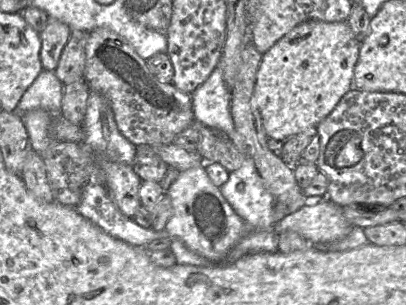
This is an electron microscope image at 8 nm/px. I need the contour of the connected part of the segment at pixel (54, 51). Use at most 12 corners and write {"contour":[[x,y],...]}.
{"contour":[[48,20],[39,33],[44,70],[55,71],[71,32]]}

